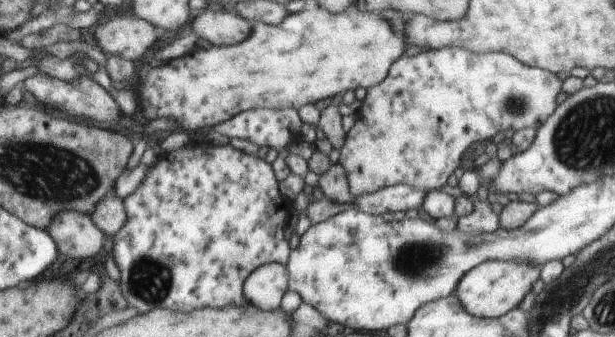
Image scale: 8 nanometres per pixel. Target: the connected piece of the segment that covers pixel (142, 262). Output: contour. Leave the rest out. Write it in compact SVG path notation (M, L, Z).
M199 142L198 144L188 143L181 149L166 154L165 158L157 158L157 162L150 167L145 178L138 188L129 196L123 199L123 208L127 213L125 226L122 226L112 238L112 257L121 273L119 286L121 293L130 306L135 306L140 314L151 312L153 309L167 309L189 314L195 310L204 308L225 308L225 306L247 306L251 304L245 294L243 285L249 274L253 274L260 266L277 263L285 266L289 262L291 249L289 241L285 236L284 228L288 216L290 204L279 192L279 181L271 163L265 162L257 156L249 156L233 148L230 143L226 146L211 144L210 142Z

